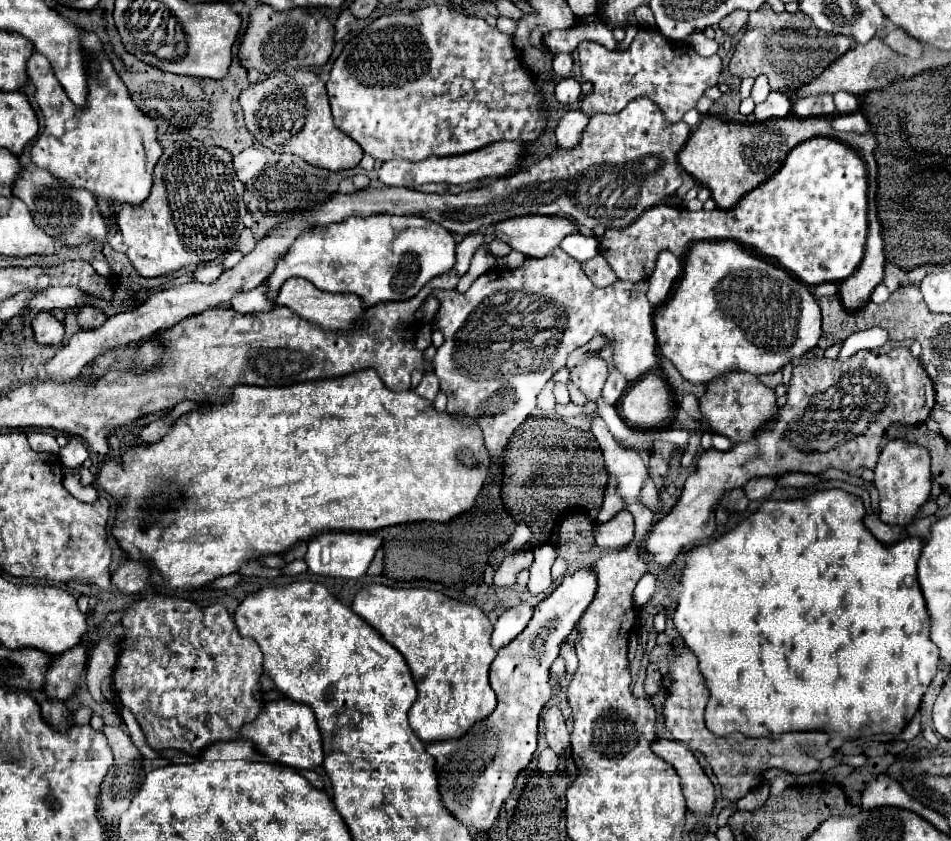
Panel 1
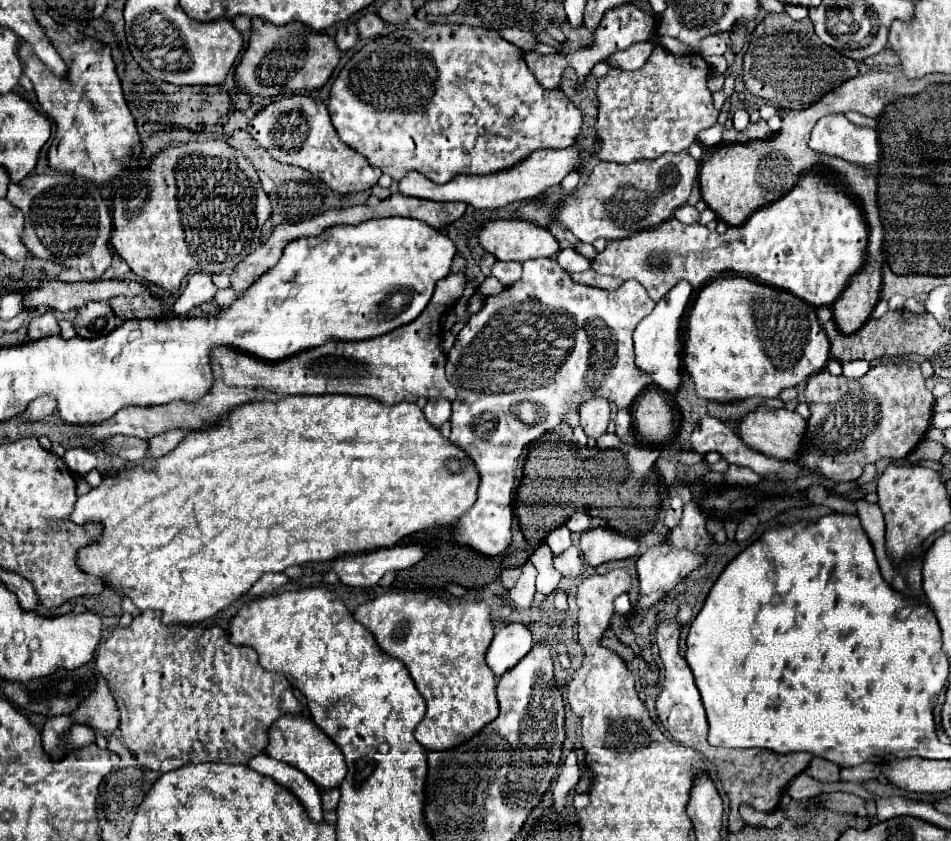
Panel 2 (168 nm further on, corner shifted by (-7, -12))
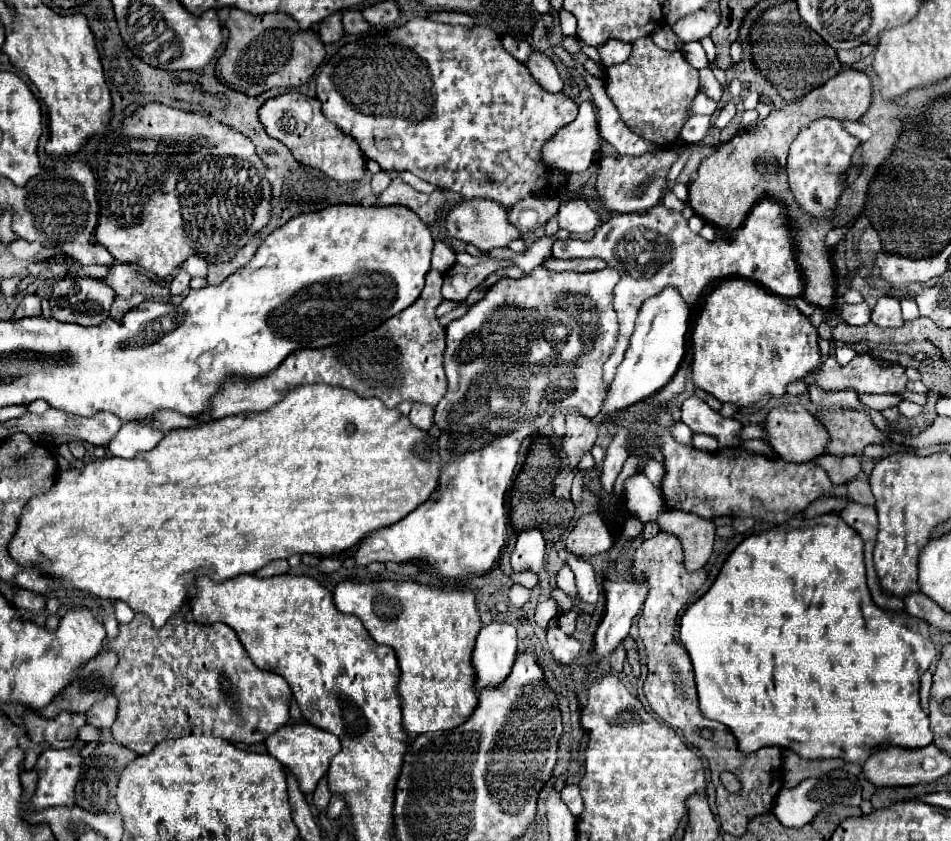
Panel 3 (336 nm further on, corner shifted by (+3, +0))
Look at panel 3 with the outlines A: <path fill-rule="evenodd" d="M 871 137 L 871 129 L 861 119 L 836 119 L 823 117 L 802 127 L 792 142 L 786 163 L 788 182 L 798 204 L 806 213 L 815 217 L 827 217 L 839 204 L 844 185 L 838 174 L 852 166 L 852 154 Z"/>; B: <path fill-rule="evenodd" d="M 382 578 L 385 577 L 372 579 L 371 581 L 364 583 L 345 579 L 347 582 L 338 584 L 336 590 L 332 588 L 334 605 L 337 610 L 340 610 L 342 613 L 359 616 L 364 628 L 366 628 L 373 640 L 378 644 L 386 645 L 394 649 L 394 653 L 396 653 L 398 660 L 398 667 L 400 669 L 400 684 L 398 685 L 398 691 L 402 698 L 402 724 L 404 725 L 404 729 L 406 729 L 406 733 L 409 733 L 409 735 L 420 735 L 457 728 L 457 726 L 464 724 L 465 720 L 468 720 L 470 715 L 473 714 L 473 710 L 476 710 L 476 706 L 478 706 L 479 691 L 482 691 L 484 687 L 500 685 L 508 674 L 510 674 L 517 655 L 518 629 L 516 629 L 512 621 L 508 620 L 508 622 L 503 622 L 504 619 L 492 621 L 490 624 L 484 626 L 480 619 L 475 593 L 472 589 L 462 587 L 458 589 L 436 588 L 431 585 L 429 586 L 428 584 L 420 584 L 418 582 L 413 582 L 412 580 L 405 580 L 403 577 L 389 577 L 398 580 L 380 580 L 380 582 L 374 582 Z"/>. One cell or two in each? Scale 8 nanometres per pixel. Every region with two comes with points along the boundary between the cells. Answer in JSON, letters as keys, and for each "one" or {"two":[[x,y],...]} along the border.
{"A":{"two":[[840,120],[841,125],[861,142]]},"B":{"two":[[483,625],[474,640],[471,653],[471,663],[476,677],[475,686],[478,691]]}}

